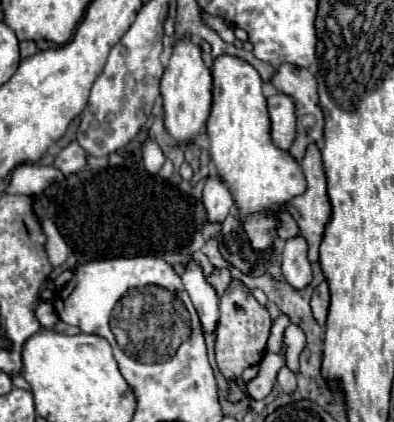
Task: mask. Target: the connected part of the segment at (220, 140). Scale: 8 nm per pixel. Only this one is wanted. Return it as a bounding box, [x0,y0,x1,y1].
[207,55,305,251]

